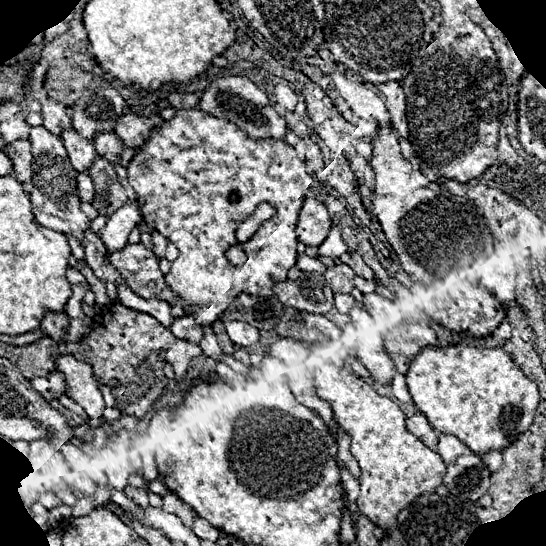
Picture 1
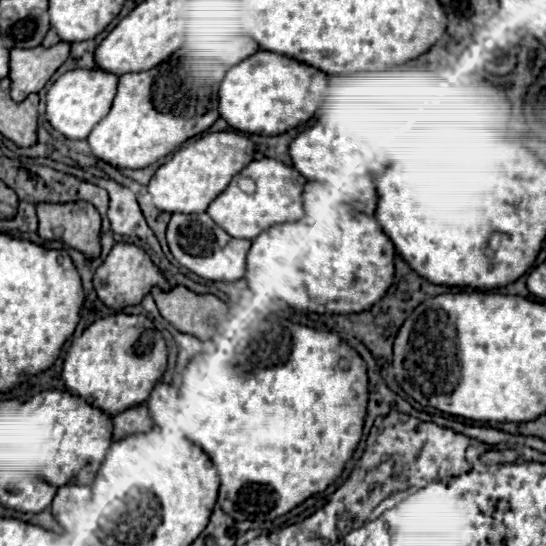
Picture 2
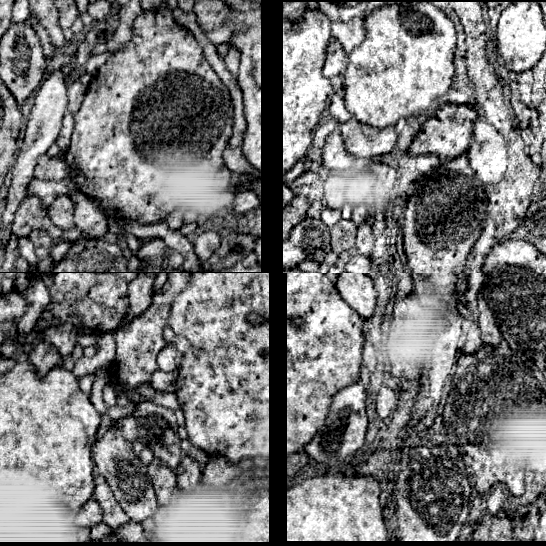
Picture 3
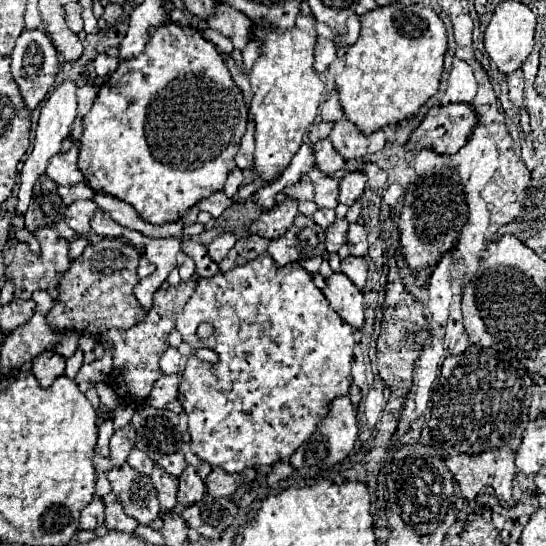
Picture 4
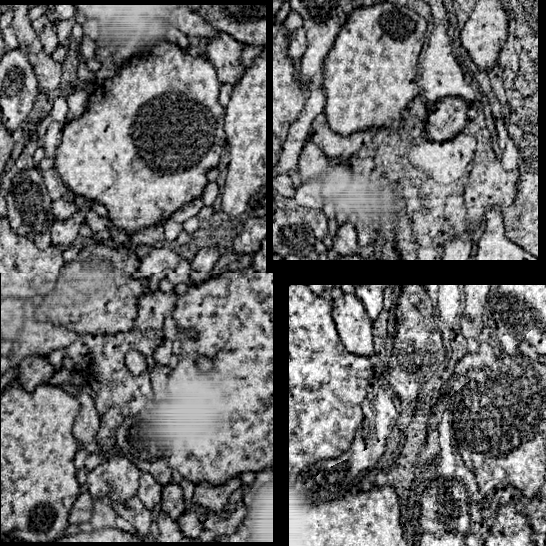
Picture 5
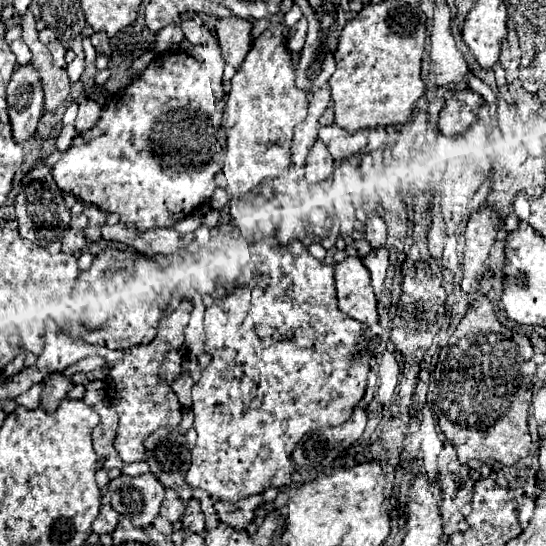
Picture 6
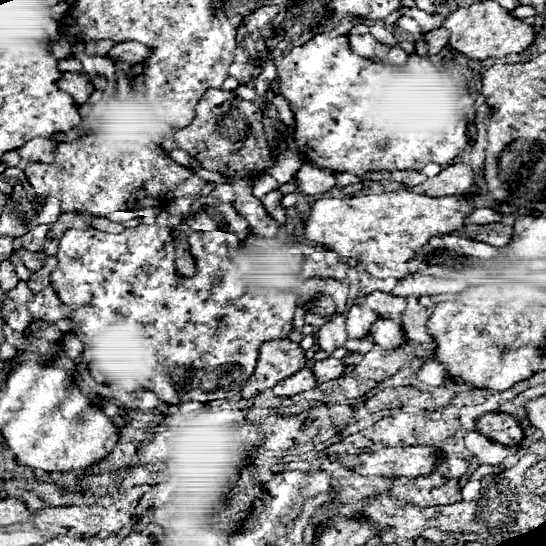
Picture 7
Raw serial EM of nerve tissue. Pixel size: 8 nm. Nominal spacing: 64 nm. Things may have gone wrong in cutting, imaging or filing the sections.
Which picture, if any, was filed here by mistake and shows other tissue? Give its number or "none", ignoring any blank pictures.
2

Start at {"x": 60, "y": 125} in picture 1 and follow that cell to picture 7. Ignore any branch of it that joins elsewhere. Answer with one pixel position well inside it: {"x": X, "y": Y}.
{"x": 5, "y": 274}

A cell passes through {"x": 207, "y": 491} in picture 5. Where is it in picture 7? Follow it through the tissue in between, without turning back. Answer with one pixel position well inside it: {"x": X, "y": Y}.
{"x": 45, "y": 306}

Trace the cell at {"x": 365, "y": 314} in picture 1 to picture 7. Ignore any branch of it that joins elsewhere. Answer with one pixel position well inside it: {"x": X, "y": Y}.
{"x": 358, "y": 322}

